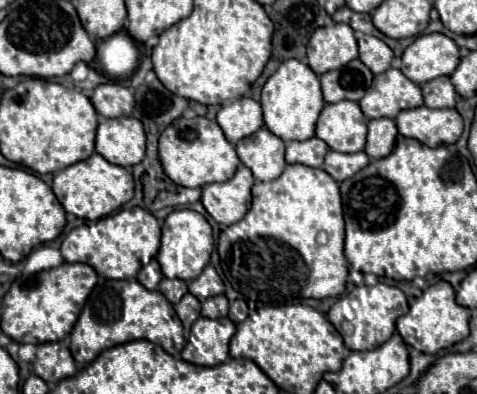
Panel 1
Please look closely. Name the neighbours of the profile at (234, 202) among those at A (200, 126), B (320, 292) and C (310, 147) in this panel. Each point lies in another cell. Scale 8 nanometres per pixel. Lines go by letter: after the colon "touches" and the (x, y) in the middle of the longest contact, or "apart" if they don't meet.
A: touches (224, 180)
B: touches (247, 211)
C: apart

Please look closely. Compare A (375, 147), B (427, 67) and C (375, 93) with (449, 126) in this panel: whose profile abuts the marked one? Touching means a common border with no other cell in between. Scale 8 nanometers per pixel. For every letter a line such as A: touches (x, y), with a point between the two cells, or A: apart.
A: touches (396, 127)
B: apart
C: touches (407, 108)

